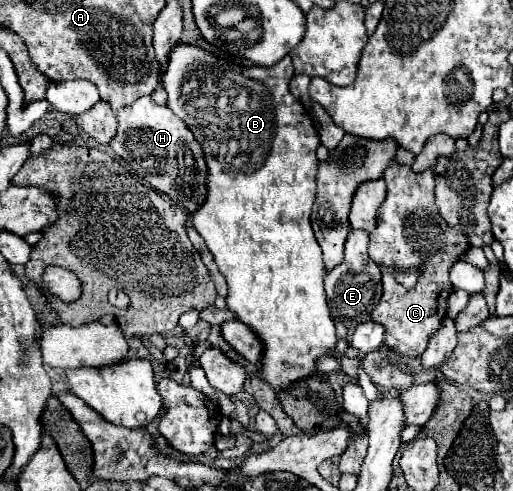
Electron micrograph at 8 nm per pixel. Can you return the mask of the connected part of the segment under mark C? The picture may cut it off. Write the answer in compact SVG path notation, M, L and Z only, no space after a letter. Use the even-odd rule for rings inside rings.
M390 163L384 171L388 195L376 217L376 231L370 235L368 257L380 265L382 273L382 299L372 313L372 321L380 323L384 331L384 345L400 355L422 355L428 347L428 339L440 329L446 317L448 297L452 283L448 269L468 251L468 239L448 225L434 203L434 173L414 173L408 165ZM420 267L422 273L416 287L406 289L394 279L394 269Z

